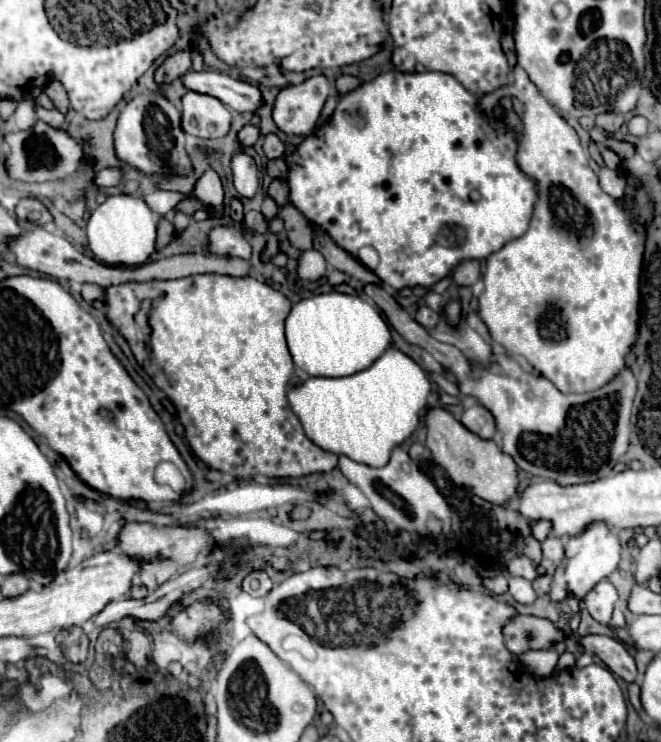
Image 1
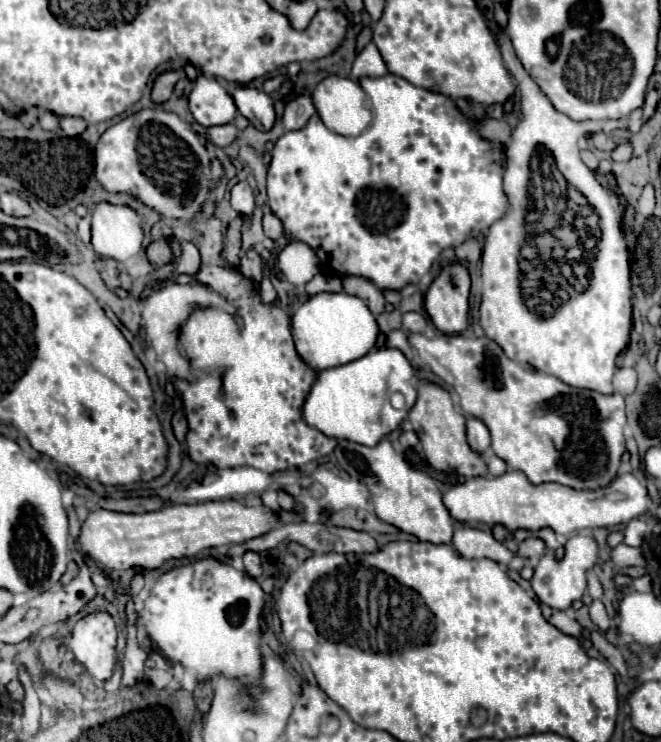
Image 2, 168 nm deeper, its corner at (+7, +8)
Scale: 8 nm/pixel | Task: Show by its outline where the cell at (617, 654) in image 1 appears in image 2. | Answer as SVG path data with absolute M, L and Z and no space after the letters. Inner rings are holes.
M552 610L550 616L550 624L554 628L558 628L562 634L572 636L572 638L582 638L582 626L578 624L578 620L574 618L574 614L570 610Z

